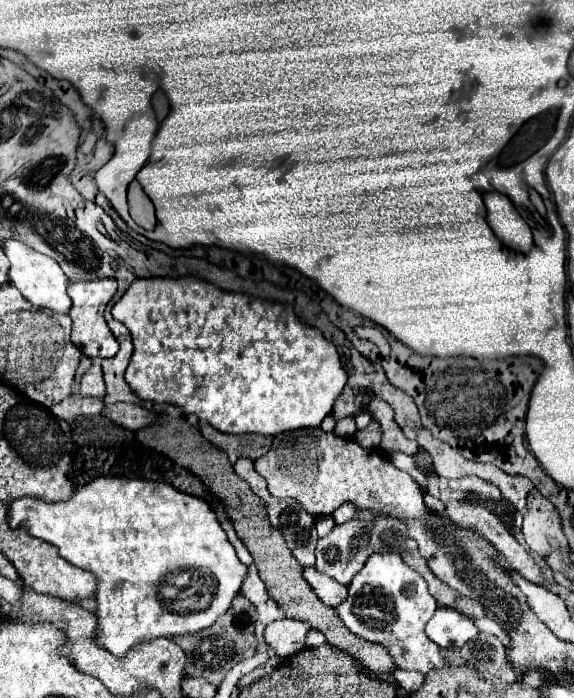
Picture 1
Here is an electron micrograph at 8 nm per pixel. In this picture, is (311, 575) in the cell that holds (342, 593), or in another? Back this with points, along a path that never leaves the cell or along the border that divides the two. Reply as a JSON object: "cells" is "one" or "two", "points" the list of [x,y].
{"cells":"one","points":[[325,587]]}

